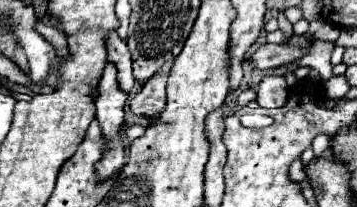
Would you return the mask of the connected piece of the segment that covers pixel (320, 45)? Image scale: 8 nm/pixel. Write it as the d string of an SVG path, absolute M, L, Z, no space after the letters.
M313 41L310 53L294 62L298 64L298 67L309 66L318 70L322 74L322 80L328 80L332 76L330 60L335 46L333 42Z

